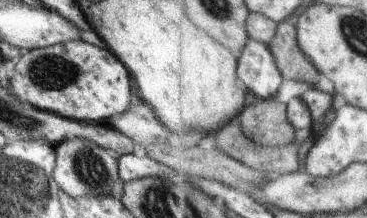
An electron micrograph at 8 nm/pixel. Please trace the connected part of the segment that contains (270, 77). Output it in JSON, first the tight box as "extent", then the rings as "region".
{"extent":[237,36,283,98],"region":[[[248,36],[239,52],[237,72],[247,89],[258,98],[274,97],[282,85],[283,75],[269,46]]]}

